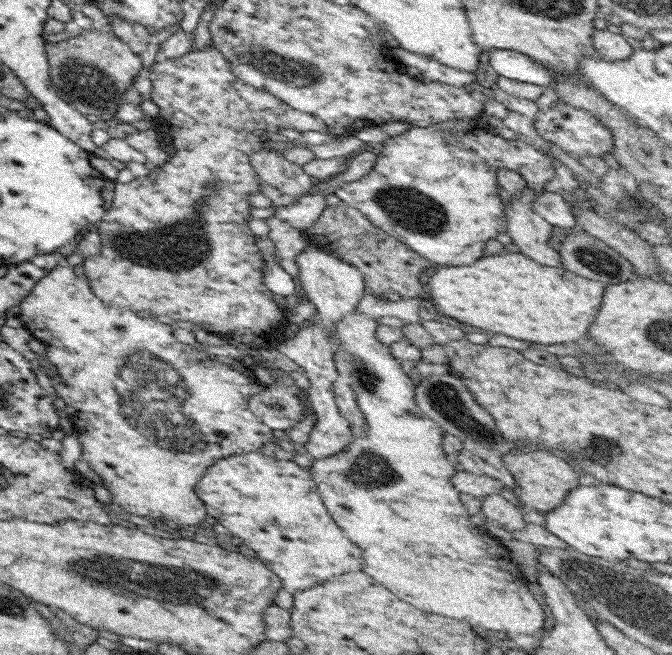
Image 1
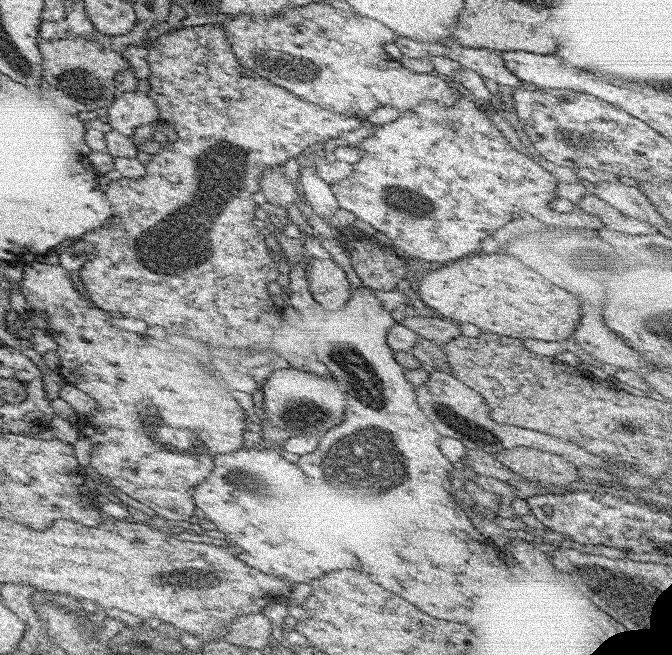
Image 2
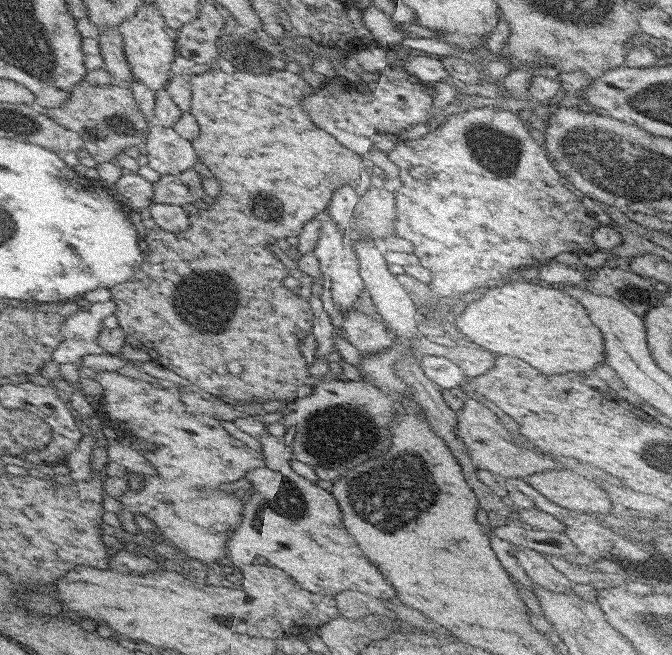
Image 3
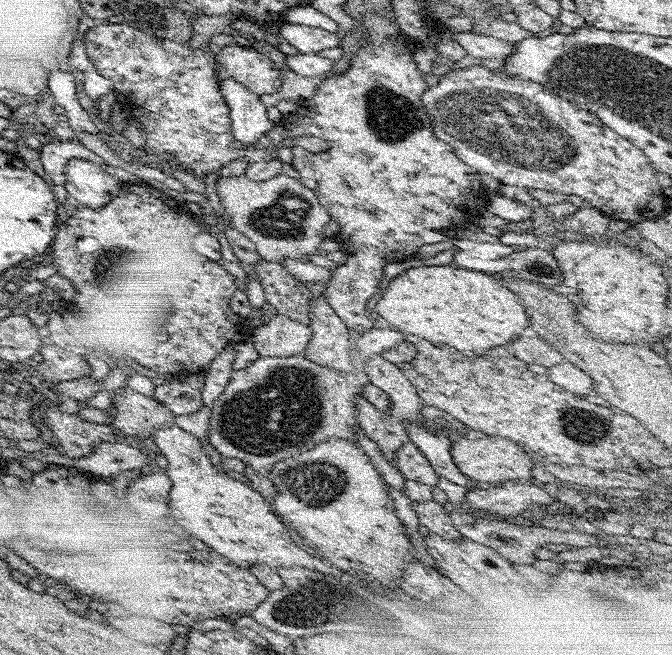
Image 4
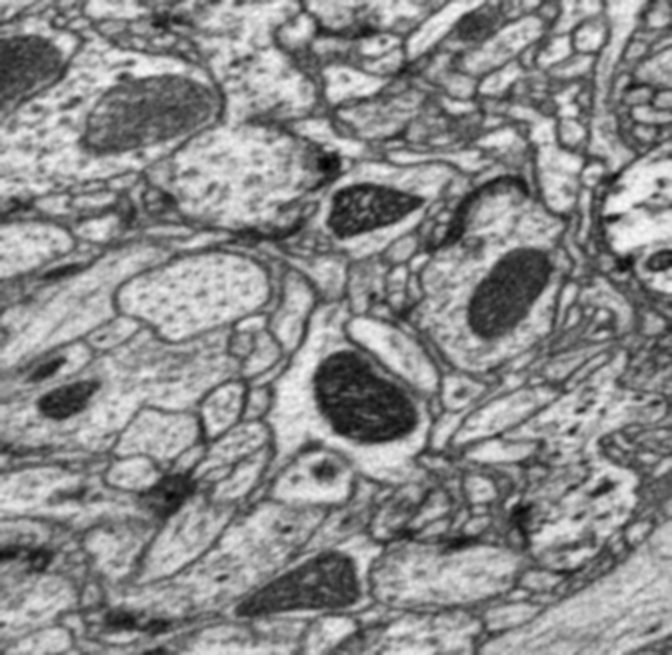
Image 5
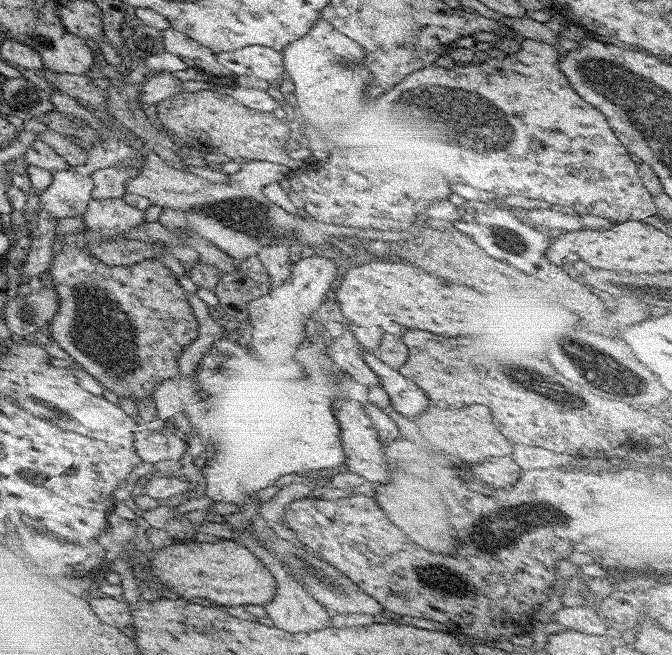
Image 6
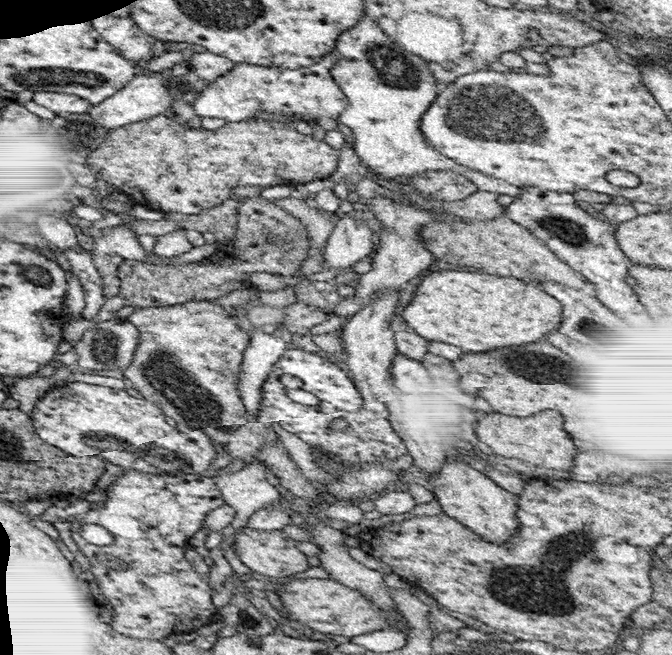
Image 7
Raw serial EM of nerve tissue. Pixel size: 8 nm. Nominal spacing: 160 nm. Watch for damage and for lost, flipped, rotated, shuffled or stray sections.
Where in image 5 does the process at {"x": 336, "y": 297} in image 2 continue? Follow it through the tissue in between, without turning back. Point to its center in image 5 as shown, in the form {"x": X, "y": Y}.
{"x": 403, "y": 356}

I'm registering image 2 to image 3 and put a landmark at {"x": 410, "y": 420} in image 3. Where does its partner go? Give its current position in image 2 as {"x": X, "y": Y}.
{"x": 370, "y": 393}

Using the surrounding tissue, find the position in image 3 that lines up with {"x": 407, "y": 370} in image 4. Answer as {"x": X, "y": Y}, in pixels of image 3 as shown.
{"x": 481, "y": 387}

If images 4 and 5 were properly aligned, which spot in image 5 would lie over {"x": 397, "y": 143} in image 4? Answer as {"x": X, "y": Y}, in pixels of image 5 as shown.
{"x": 225, "y": 138}

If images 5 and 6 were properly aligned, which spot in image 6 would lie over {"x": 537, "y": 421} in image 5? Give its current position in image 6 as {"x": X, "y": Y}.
{"x": 77, "y": 429}

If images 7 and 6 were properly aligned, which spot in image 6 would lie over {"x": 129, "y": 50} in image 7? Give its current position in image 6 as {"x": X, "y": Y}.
{"x": 80, "y": 10}

